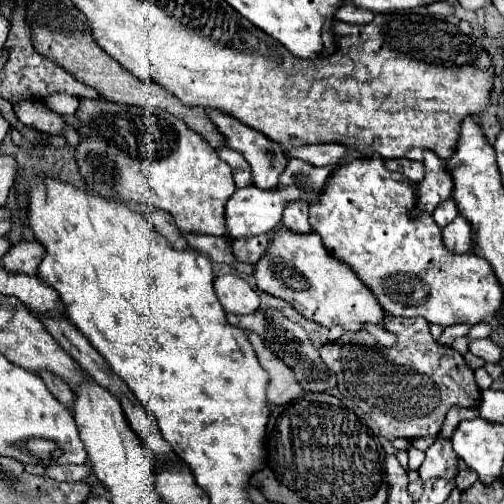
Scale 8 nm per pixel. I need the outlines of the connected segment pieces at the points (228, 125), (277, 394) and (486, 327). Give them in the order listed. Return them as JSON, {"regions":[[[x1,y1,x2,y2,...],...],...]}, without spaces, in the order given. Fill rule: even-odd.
{"regions":[[[206,110,206,114,216,124,218,132,224,136,228,146,232,146,232,150,238,150,240,154,244,154,244,158,248,160,248,164,252,168,252,184,256,188,262,188,262,190,278,190,278,180,280,180,280,176,288,164,288,154,284,152,284,148,278,142,274,142,274,140,266,138,264,134,248,128,246,124,238,122,236,118,232,118,228,114,220,114,214,110]],[[250,334,248,336,260,366,268,372,270,382,268,382,268,402,270,404,288,404,292,398,304,394,304,390,300,388,300,384,296,382,296,376,292,374,292,370,288,370,288,366,284,366,284,362,280,362,266,346,264,342,260,342,258,334]],[[478,322,476,326,472,326,470,328,470,334,468,334,468,338,484,338,484,336,490,336,490,332,494,330,494,326,490,324,490,322]]]}

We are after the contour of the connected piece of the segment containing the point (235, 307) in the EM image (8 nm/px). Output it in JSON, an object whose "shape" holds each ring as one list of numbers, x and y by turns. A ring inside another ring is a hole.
{"shape":[[218,276,214,280,214,290,228,314,252,314,260,306,258,294,246,280,238,276]]}

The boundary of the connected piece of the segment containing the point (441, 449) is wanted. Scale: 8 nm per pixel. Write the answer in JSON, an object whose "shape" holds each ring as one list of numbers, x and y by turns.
{"shape":[[438,436,436,442,426,450,426,460,420,466,420,478,446,478,452,480,456,476,456,452,448,438]]}

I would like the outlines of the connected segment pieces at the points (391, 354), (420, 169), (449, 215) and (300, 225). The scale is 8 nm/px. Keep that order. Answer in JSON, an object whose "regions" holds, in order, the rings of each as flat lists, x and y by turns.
{"regions":[[[384,316,384,328,392,328,398,336,394,350,380,346,374,336,366,330,344,332,340,342,326,342,320,346,320,356,324,364,338,376,338,390,346,400,352,400,358,408,362,408,380,428,380,434,386,438,420,438,420,436,436,436,444,424,444,416,452,406,476,408,480,404,480,388,474,382,472,368,464,362,462,354,458,354,450,346,438,344,428,328,430,324,424,318,394,318]],[[396,158,396,160,386,160,386,168,390,172,398,172,402,176,406,176,412,182,420,182,420,178,424,176,424,166,422,162,414,162,408,158]],[[448,200,448,202,442,202,436,210,434,210,434,220,436,220,436,224,440,226,440,228,444,228,444,226,448,226,456,216,458,216,458,210,456,210,456,204,452,202,452,200]],[[294,200,288,202,284,208,284,216,282,216,282,224,292,230,292,232,312,232,310,224,308,224,308,204,302,200]]]}

